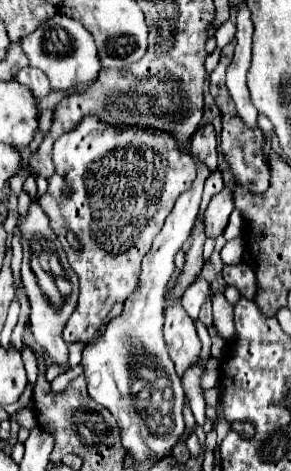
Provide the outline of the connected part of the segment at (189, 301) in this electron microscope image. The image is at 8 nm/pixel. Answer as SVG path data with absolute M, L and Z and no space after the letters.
M198 277L198 279L184 291L184 295L182 295L182 305L184 305L186 313L188 313L192 319L198 319L198 311L200 311L200 307L204 305L204 301L206 301L210 295L214 295L212 285L210 285L206 279Z

